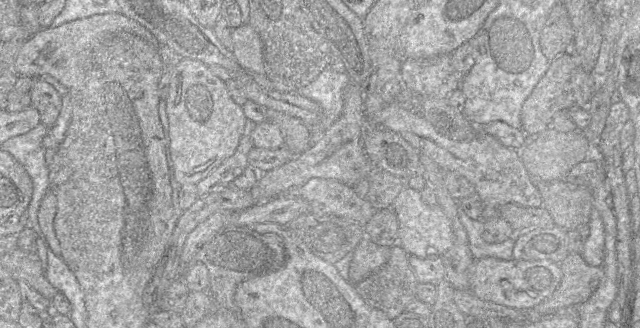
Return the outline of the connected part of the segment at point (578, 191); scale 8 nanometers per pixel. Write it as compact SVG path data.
M533 179L533 183L556 226L566 231L576 230L589 222L593 208L591 189L564 180Z

